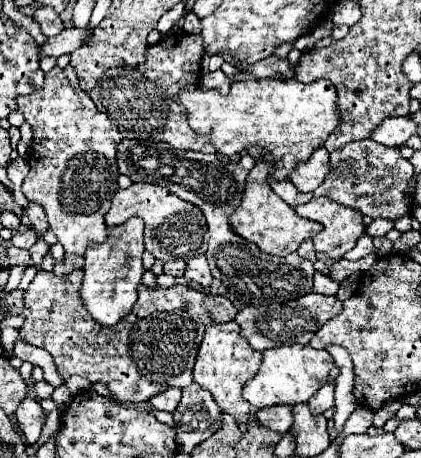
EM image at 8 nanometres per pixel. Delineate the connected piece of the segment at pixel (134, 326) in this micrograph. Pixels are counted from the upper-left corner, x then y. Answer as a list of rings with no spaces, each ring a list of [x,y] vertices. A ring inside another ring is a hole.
[[[38,270],[36,278],[24,290],[24,308],[30,314],[20,328],[20,336],[32,346],[48,350],[62,378],[78,374],[90,382],[106,384],[120,404],[146,402],[156,392],[172,386],[186,388],[192,382],[192,366],[206,324],[212,318],[230,322],[238,312],[226,296],[198,292],[182,284],[174,284],[172,288],[148,288],[140,284],[138,302],[132,312],[116,326],[106,328],[96,324],[84,304],[80,304],[80,284],[82,270],[66,276]]]

